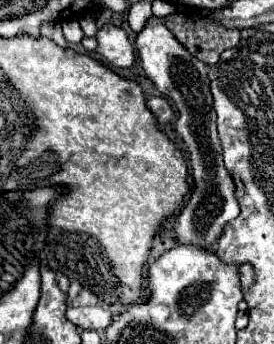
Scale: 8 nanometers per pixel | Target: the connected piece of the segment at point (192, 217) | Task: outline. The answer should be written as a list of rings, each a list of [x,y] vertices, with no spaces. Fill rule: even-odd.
[[[150,17],[148,25],[136,35],[136,49],[148,79],[162,95],[166,95],[170,103],[174,103],[176,121],[172,127],[186,145],[188,163],[194,177],[190,197],[174,217],[174,239],[180,245],[210,249],[216,239],[220,239],[224,225],[238,217],[240,207],[234,197],[234,181],[222,163],[222,145],[216,131],[216,111],[212,105],[206,65],[200,63],[200,59],[192,57],[184,47],[180,47],[176,37],[166,29],[166,25],[162,25],[160,17]]]

